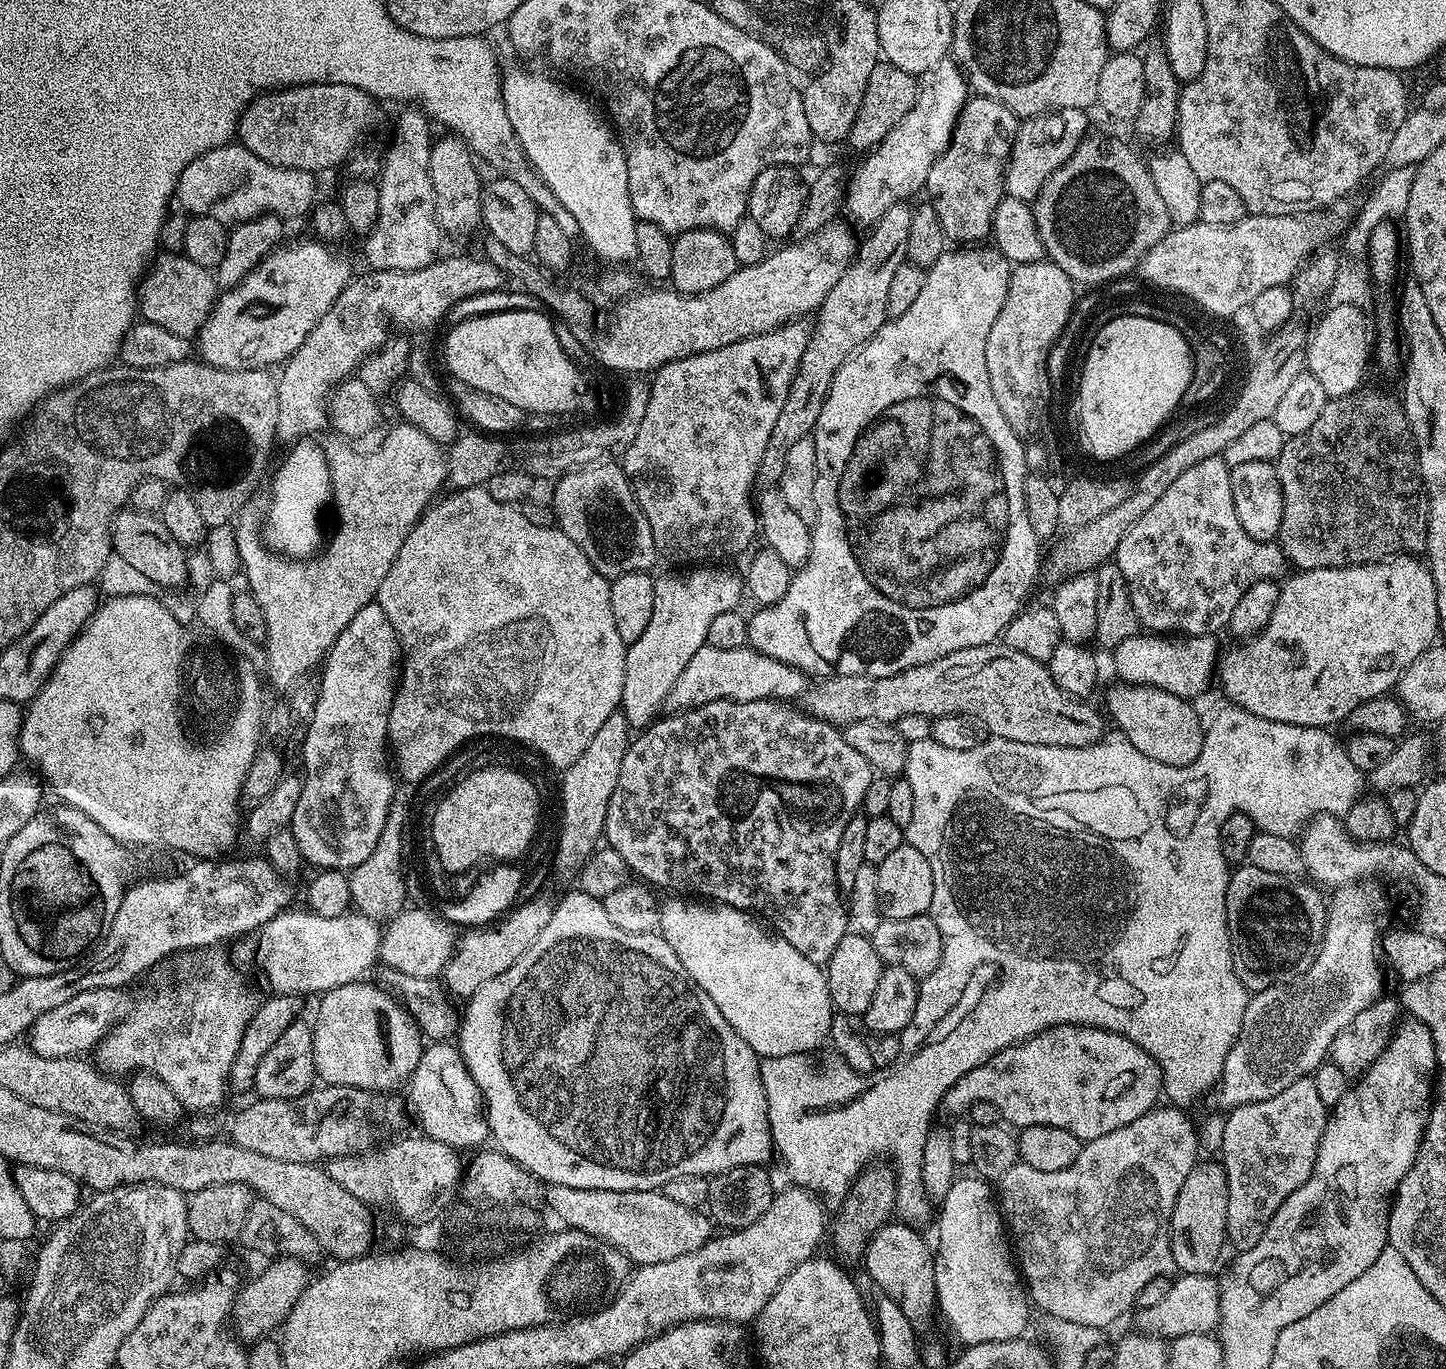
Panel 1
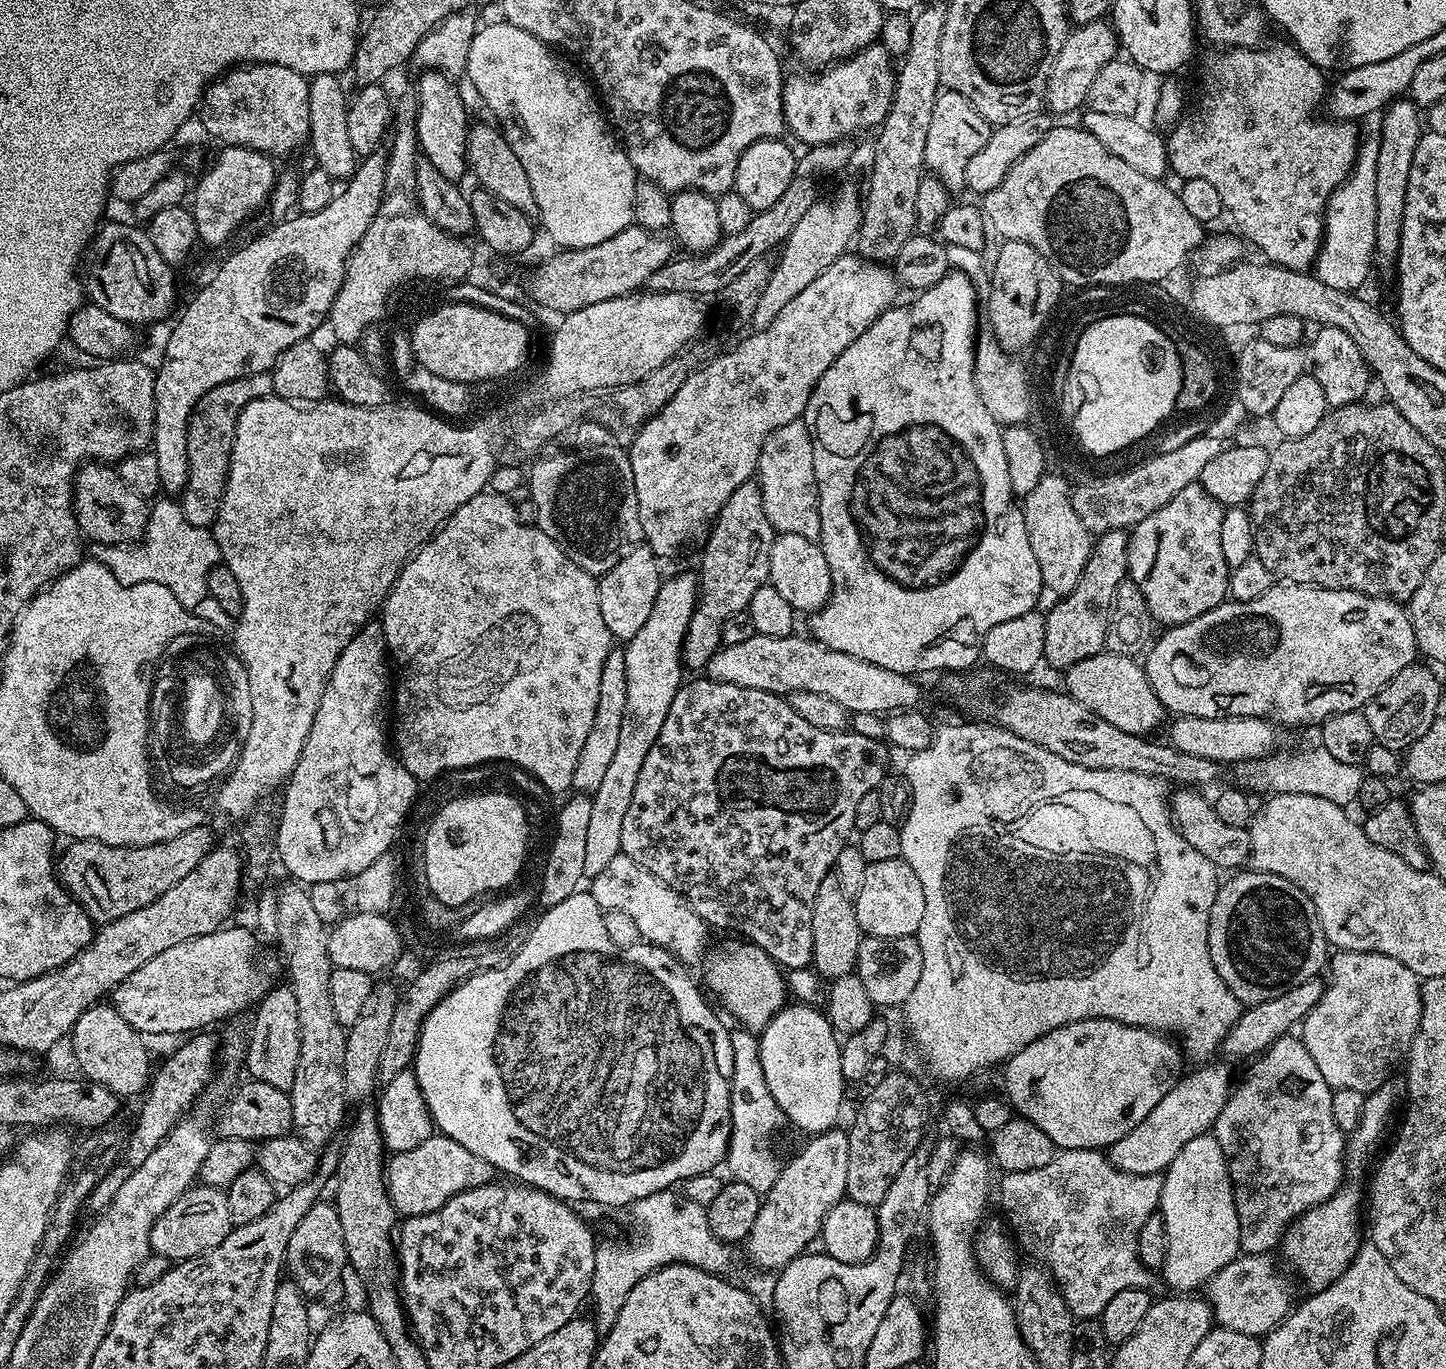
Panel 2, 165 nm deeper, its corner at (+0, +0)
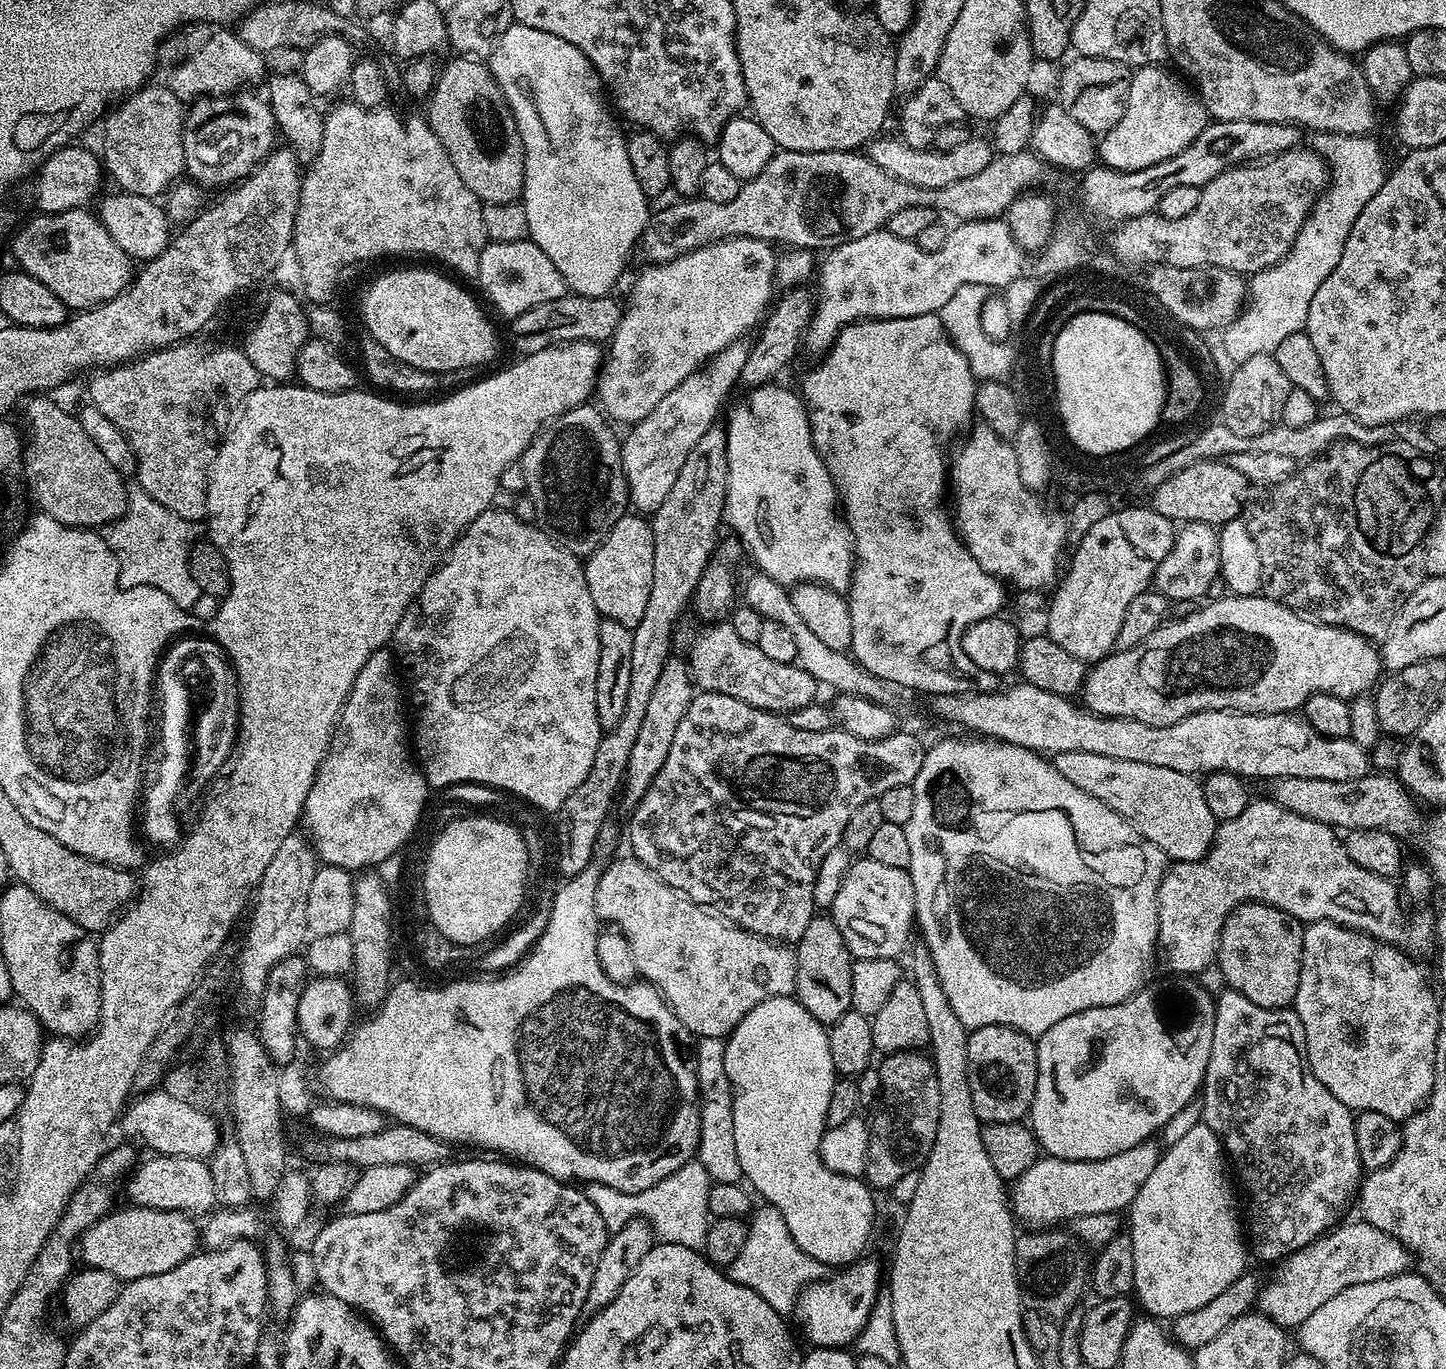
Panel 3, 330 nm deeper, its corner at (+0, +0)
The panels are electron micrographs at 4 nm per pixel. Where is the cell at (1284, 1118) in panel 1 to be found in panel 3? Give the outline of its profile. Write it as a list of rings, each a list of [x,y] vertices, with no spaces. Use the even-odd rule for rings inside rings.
[[[1224,990],[1224,991],[1221,991],[1221,992],[1220,992],[1220,993],[1219,993],[1219,995],[1217,995],[1217,996],[1216,996],[1216,997],[1215,997],[1215,1002],[1216,1002],[1216,1013],[1215,1013],[1215,1014],[1214,1014],[1214,1042],[1210,1042],[1210,1062],[1209,1062],[1209,1063],[1208,1063],[1208,1065],[1207,1065],[1207,1066],[1206,1066],[1206,1074],[1205,1074],[1205,1075],[1204,1075],[1204,1082],[1203,1082],[1203,1085],[1202,1085],[1202,1099],[1203,1099],[1203,1101],[1204,1101],[1204,1119],[1203,1119],[1203,1121],[1202,1121],[1202,1122],[1203,1122],[1203,1123],[1204,1123],[1204,1124],[1205,1124],[1205,1125],[1206,1125],[1206,1126],[1210,1126],[1210,1130],[1214,1130],[1214,1134],[1215,1134],[1215,1135],[1216,1135],[1216,1137],[1217,1137],[1217,1138],[1219,1138],[1219,1140],[1220,1140],[1220,1142],[1221,1142],[1221,1144],[1223,1144],[1223,1146],[1224,1146],[1224,1151],[1225,1151],[1225,1153],[1226,1153],[1226,1156],[1227,1156],[1227,1159],[1228,1159],[1228,1160],[1229,1160],[1229,1161],[1230,1161],[1230,1164],[1231,1164],[1231,1167],[1232,1167],[1232,1168],[1233,1168],[1233,1169],[1234,1169],[1234,1176],[1235,1176],[1235,1179],[1236,1179],[1236,1180],[1237,1180],[1237,1181],[1238,1181],[1238,1184],[1239,1184],[1239,1180],[1238,1180],[1238,1179],[1240,1179],[1240,1184],[1241,1184],[1241,1186],[1242,1186],[1242,1187],[1244,1187],[1244,1196],[1245,1196],[1245,1198],[1246,1198],[1246,1199],[1248,1199],[1248,1220],[1247,1220],[1247,1216],[1246,1216],[1246,1240],[1247,1240],[1247,1243],[1248,1243],[1248,1244],[1249,1244],[1249,1245],[1250,1245],[1250,1252],[1251,1252],[1251,1255],[1252,1255],[1252,1252],[1253,1252],[1253,1254],[1254,1254],[1254,1255],[1256,1255],[1256,1256],[1257,1256],[1257,1258],[1258,1258],[1258,1259],[1260,1259],[1260,1260],[1276,1260],[1276,1261],[1275,1261],[1275,1262],[1280,1262],[1280,1261],[1283,1261],[1283,1259],[1284,1259],[1284,1257],[1286,1257],[1286,1256],[1291,1256],[1291,1255],[1292,1255],[1292,1253],[1293,1253],[1293,1252],[1297,1252],[1297,1251],[1298,1251],[1298,1250],[1299,1250],[1299,1249],[1300,1249],[1300,1248],[1304,1248],[1304,1247],[1305,1247],[1305,1246],[1306,1246],[1306,1245],[1307,1245],[1307,1244],[1312,1244],[1312,1243],[1314,1243],[1314,1241],[1316,1241],[1316,1240],[1319,1240],[1319,1239],[1320,1239],[1320,1237],[1321,1237],[1321,1236],[1323,1236],[1323,1235],[1325,1235],[1325,1233],[1327,1233],[1327,1232],[1328,1232],[1328,1231],[1329,1231],[1329,1229],[1331,1229],[1331,1228],[1332,1228],[1332,1227],[1333,1227],[1333,1225],[1335,1225],[1335,1224],[1336,1224],[1336,1223],[1337,1223],[1337,1221],[1339,1221],[1339,1220],[1340,1220],[1340,1219],[1341,1219],[1341,1216],[1340,1216],[1340,1211],[1342,1211],[1342,1210],[1343,1210],[1343,1208],[1344,1208],[1344,1207],[1346,1207],[1346,1206],[1347,1206],[1347,1204],[1348,1204],[1348,1203],[1350,1203],[1350,1202],[1351,1202],[1351,1200],[1352,1200],[1352,1203],[1353,1203],[1353,1200],[1354,1200],[1354,1197],[1355,1197],[1355,1196],[1356,1196],[1356,1195],[1357,1195],[1357,1192],[1358,1192],[1358,1189],[1359,1189],[1359,1187],[1360,1187],[1360,1185],[1361,1185],[1361,1183],[1362,1183],[1362,1165],[1361,1165],[1361,1163],[1360,1163],[1360,1159],[1359,1159],[1359,1158],[1358,1158],[1358,1142],[1354,1142],[1354,1113],[1353,1113],[1353,1111],[1352,1111],[1352,1109],[1351,1109],[1351,1108],[1347,1108],[1347,1106],[1345,1106],[1345,1104],[1343,1104],[1343,1103],[1342,1103],[1342,1102],[1338,1102],[1338,1098],[1334,1098],[1334,1094],[1330,1094],[1330,1090],[1326,1090],[1326,1086],[1322,1086],[1322,1082],[1318,1082],[1318,1078],[1314,1078],[1314,1070],[1310,1070],[1310,1062],[1309,1062],[1309,1061],[1308,1061],[1308,1055],[1307,1055],[1307,1054],[1306,1054],[1306,1030],[1302,1030],[1302,1022],[1301,1022],[1301,1021],[1300,1021],[1300,1019],[1299,1019],[1299,1018],[1298,1018],[1298,1014],[1297,1014],[1297,1013],[1296,1013],[1296,1012],[1295,1012],[1295,1011],[1294,1011],[1294,1010],[1293,1010],[1293,1009],[1292,1009],[1292,1008],[1291,1008],[1291,1007],[1287,1007],[1287,1008],[1267,1008],[1267,1007],[1266,1007],[1266,1006],[1254,1006],[1254,1002],[1250,1002],[1250,998],[1246,998],[1246,997],[1245,997],[1245,996],[1243,996],[1243,995],[1242,995],[1242,994],[1238,994],[1238,993],[1237,993],[1237,992],[1234,992],[1234,991],[1231,991],[1231,990]]]

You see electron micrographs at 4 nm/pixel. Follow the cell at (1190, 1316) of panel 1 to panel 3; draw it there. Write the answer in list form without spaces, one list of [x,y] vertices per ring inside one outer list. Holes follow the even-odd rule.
[[[1356,1218],[1353,1224],[1344,1223],[1337,1223],[1319,1240],[1284,1257],[1277,1267],[1281,1268],[1268,1281],[1263,1281],[1258,1311],[1270,1317],[1279,1328],[1299,1329],[1318,1306],[1330,1302],[1334,1294],[1342,1294],[1342,1290],[1350,1286],[1403,1276],[1409,1271],[1410,1253],[1402,1242],[1378,1230],[1378,1226],[1370,1226],[1362,1218]]]

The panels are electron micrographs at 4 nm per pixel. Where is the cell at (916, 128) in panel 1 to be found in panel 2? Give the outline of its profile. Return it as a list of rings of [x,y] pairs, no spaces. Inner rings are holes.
[[[844,184],[829,200],[817,199],[806,214],[798,221],[798,226],[790,230],[788,239],[784,241],[779,249],[780,261],[775,261],[770,282],[766,282],[766,290],[762,290],[762,298],[758,298],[758,310],[754,310],[751,327],[759,330],[770,326],[774,318],[790,302],[790,298],[795,298],[830,262],[834,262],[849,251],[850,245],[855,241],[860,231],[860,218],[862,215],[862,196],[856,193],[856,188],[852,184]]]

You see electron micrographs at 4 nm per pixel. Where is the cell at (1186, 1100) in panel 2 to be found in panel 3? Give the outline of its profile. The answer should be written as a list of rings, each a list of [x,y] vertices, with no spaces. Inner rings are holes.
[[[1155,1139],[1101,1160],[1059,1160],[1045,1155],[1011,1185],[1012,1211],[1028,1226],[1054,1226],[1058,1220],[1071,1222],[1106,1212],[1123,1213],[1123,1208],[1125,1211],[1132,1205],[1138,1190],[1142,1190],[1142,1182],[1150,1178],[1161,1155],[1161,1145]]]

